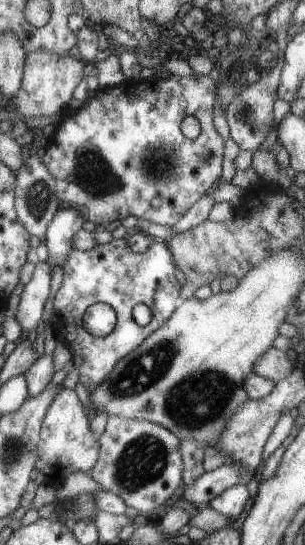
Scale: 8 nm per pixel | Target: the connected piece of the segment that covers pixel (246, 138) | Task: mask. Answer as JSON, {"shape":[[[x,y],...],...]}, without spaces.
{"shape":[[[282,54],[276,64],[260,72],[256,82],[253,82],[243,89],[240,94],[229,100],[225,106],[225,119],[229,126],[229,137],[236,142],[239,150],[255,151],[262,147],[262,143],[272,123],[272,104],[275,97],[272,95],[277,91],[279,74],[282,68]]]}

